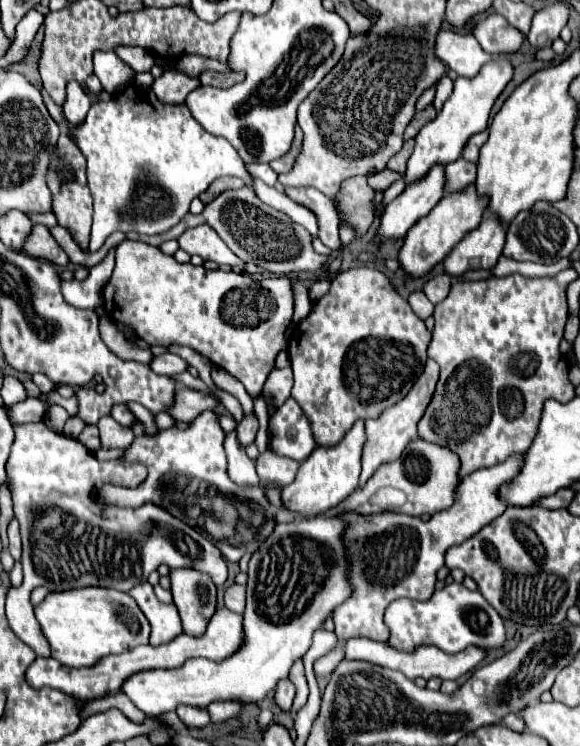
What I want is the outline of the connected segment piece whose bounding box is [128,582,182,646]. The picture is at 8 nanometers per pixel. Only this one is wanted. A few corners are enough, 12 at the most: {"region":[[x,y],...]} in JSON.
{"region":[[148,582],[128,594],[152,626],[152,646],[182,634],[176,606],[160,602]]}

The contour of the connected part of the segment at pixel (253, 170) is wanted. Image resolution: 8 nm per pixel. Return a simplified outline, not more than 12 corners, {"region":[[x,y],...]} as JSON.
{"region":[[247,164],[246,169],[269,186],[274,186],[278,175],[269,164]]}

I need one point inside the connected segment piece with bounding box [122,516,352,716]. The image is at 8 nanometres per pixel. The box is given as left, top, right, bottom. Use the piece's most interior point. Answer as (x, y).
(299, 575)

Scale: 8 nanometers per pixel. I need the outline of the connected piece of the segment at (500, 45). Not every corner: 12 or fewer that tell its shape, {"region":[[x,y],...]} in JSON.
{"region":[[488,14],[472,36],[488,54],[512,54],[524,36]]}

